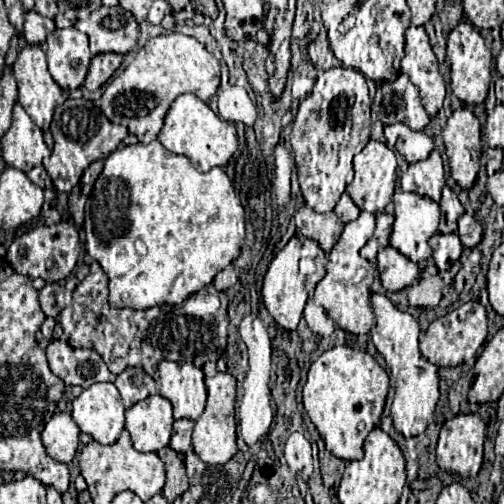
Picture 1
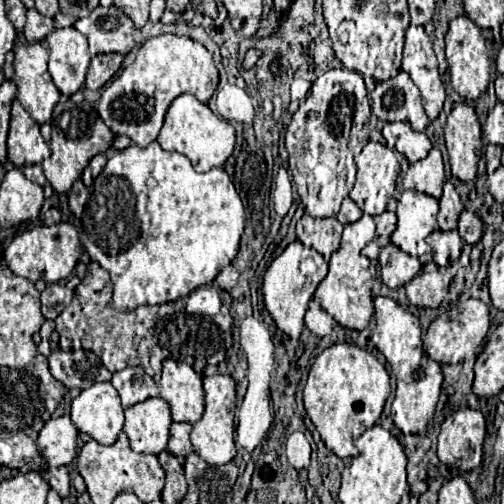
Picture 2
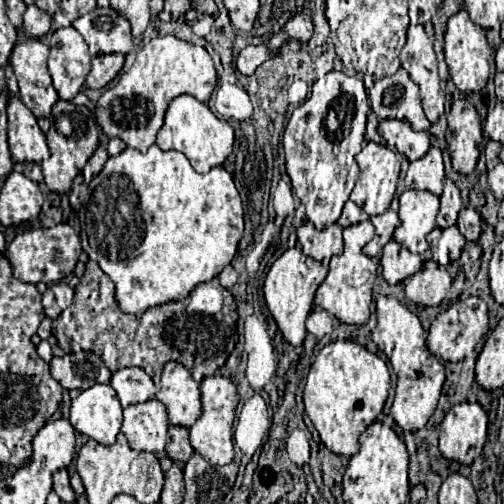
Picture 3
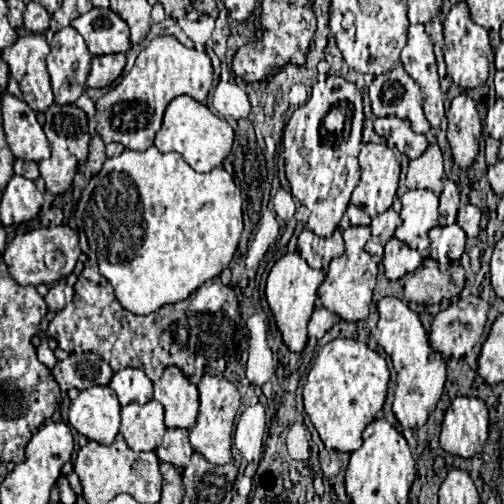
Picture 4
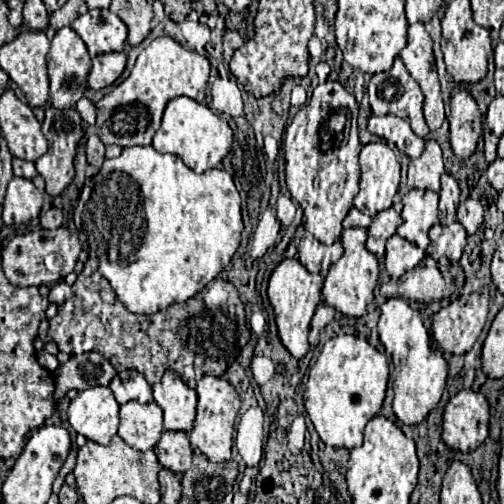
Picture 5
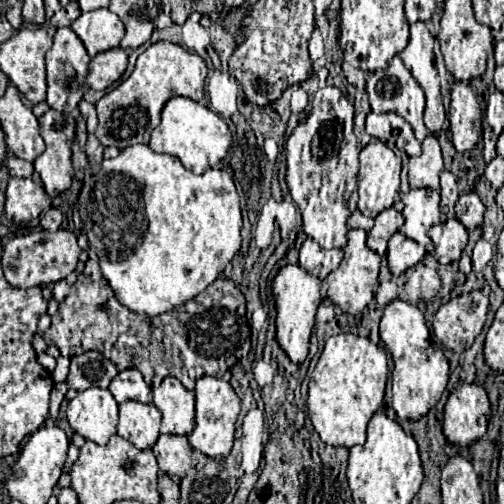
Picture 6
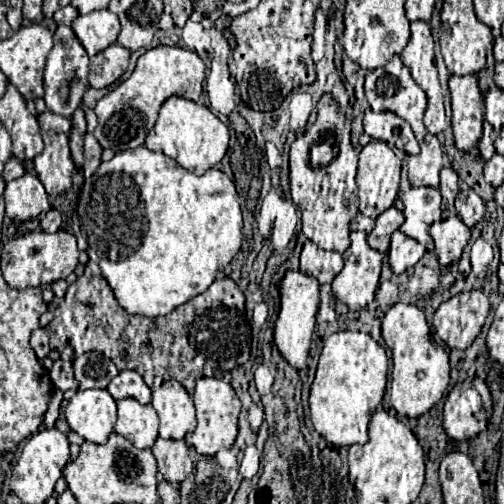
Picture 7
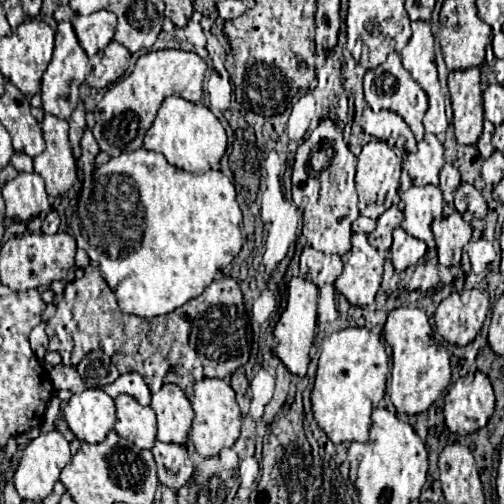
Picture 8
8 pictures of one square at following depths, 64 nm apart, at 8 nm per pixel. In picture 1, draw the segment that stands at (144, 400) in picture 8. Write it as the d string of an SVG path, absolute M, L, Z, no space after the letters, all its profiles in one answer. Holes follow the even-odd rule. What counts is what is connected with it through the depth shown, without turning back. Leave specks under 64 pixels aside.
M126 368L124 372L120 372L116 376L114 384L116 384L116 388L124 400L124 408L130 408L136 402L158 392L154 378L148 376L142 368Z

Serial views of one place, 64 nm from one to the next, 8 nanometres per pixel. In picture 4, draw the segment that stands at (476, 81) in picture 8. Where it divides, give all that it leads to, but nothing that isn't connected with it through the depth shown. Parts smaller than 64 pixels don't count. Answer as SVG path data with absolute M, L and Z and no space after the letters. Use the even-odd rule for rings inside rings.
M460 94L452 100L448 112L448 142L454 162L460 168L468 168L478 154L478 142L482 138L482 120L476 104L470 96Z

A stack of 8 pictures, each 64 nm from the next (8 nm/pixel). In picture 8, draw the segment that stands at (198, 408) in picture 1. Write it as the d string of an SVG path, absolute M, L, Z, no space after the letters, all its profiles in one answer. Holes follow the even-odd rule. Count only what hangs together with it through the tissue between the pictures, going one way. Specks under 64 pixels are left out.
M166 384L152 396L152 410L158 416L158 440L184 444L192 426L192 406L182 390L174 384Z

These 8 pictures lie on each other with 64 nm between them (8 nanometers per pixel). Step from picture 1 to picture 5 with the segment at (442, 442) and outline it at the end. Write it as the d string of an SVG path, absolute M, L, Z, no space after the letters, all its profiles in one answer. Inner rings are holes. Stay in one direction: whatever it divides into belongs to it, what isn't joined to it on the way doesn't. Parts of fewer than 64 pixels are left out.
M460 390L444 408L442 440L452 450L474 450L488 436L488 400L482 392Z

